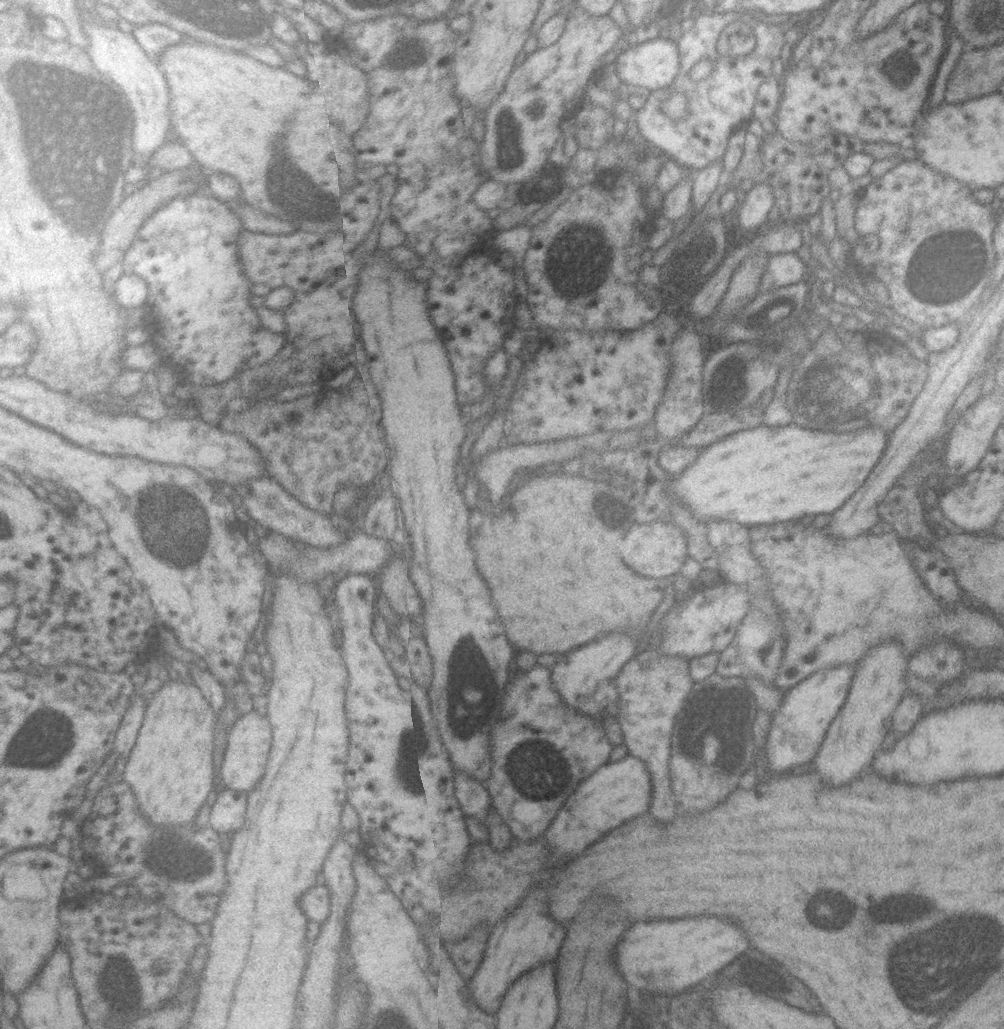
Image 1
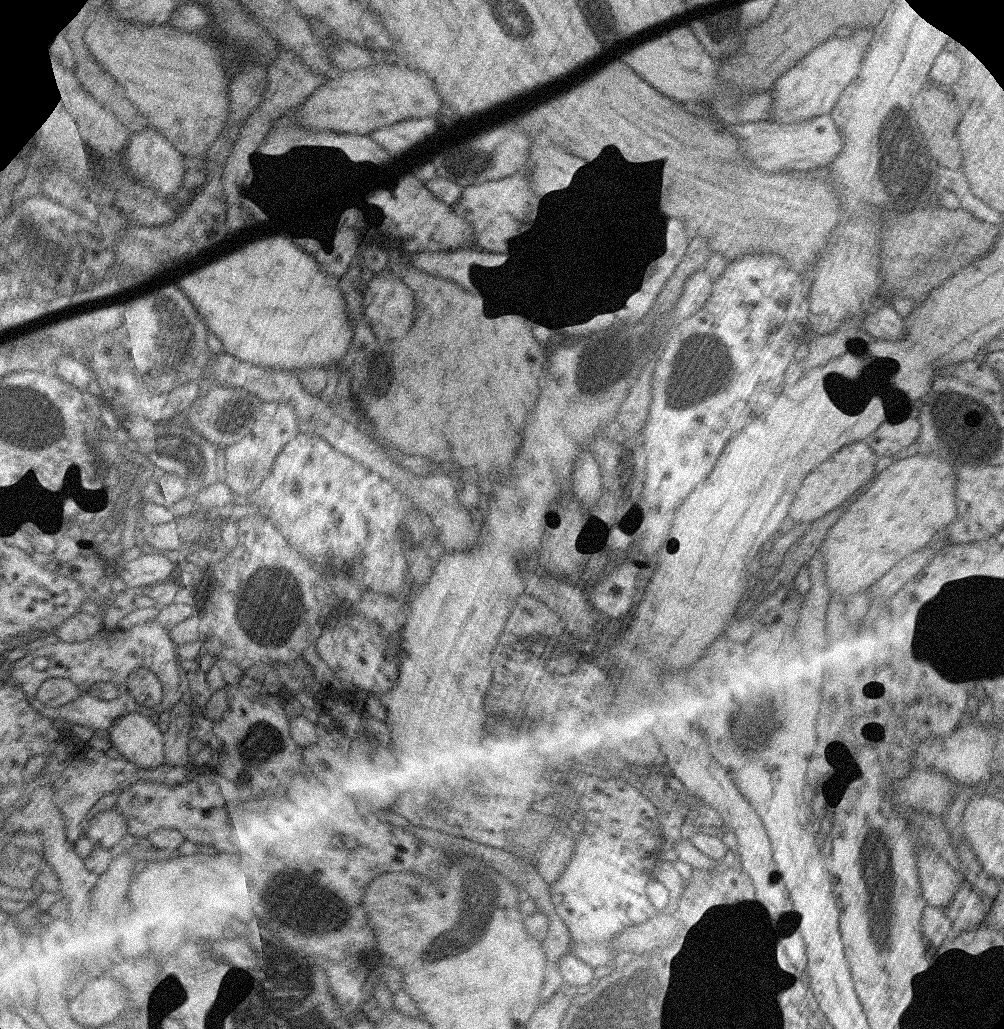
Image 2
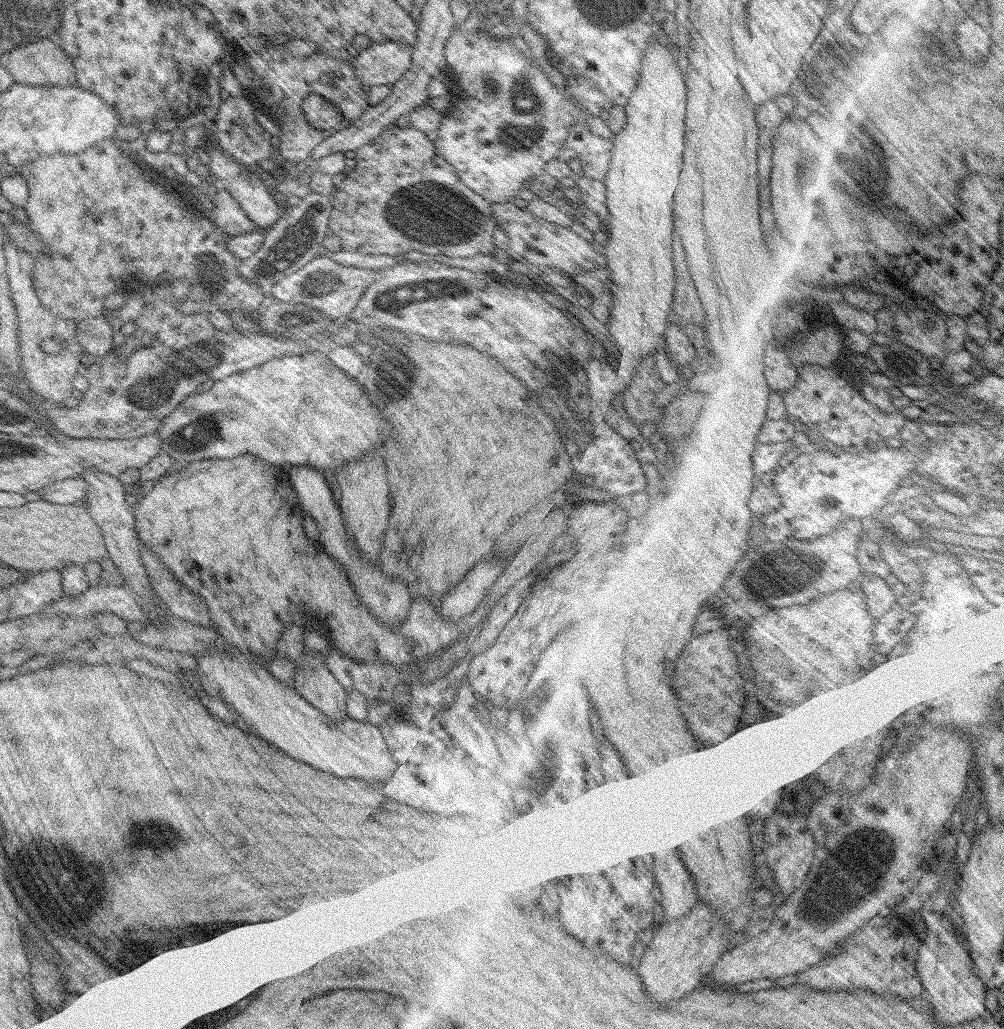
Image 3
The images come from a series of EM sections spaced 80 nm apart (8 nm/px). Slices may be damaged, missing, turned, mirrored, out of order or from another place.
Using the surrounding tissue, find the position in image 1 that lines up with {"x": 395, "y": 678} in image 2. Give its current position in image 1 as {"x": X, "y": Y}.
{"x": 431, "y": 309}

